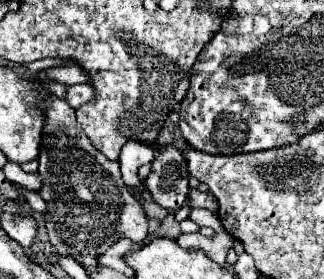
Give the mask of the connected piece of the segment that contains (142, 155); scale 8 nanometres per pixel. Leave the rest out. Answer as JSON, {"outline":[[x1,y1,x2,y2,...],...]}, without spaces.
{"outline":[[130,140,122,148,122,154,118,158,122,180,126,186,132,188,132,194,140,204,144,204,144,200,142,200,144,182,138,176,138,168,146,162,152,162,152,160,154,160,154,148,148,148,148,144,136,144,136,140]]}

